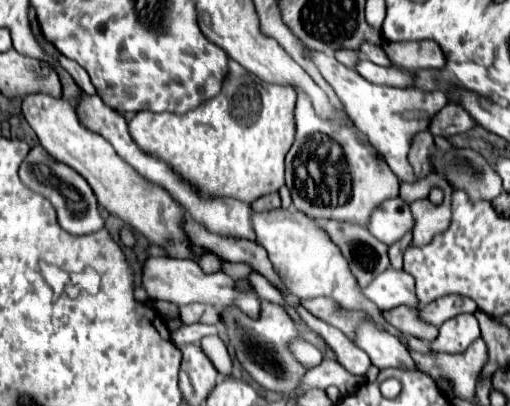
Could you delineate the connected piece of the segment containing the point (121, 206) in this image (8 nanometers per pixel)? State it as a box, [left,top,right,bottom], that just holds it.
[23,94,223,272]

